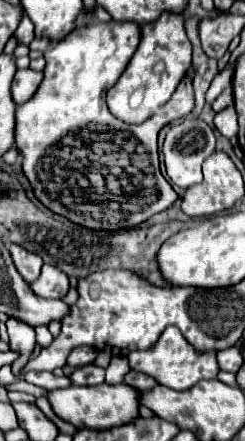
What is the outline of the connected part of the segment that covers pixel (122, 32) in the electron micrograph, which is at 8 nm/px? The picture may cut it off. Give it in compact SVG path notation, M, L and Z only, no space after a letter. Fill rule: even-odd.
M92 22L84 28L74 28L56 46L44 52L46 68L38 92L26 104L16 108L16 146L24 156L22 168L28 176L36 198L52 212L92 230L120 230L146 222L150 216L166 210L178 194L160 172L158 160L158 132L172 120L184 118L194 108L192 80L184 76L174 96L154 114L140 124L126 124L114 118L106 106L106 92L118 82L126 70L130 56L140 44L140 24L130 22Z

